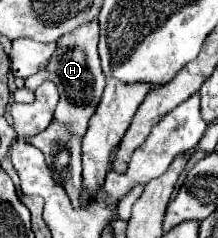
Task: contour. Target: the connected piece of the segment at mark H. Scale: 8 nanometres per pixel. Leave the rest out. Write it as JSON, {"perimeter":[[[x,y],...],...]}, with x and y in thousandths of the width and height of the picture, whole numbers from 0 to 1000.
{"perimeter":[[[417,88],[408,105],[362,113],[326,147],[280,155],[261,181],[271,206],[252,214],[216,290],[115,332],[115,366],[133,382],[161,382],[197,340],[243,340],[271,366],[271,399],[280,399],[271,441],[252,458],[252,508],[280,508],[280,525],[317,525],[326,559],[381,576],[390,542],[408,534],[408,492],[427,492],[427,458],[445,458],[463,424],[463,391],[482,382],[482,315],[463,307],[463,256],[445,223],[454,105],[445,88]]]}

